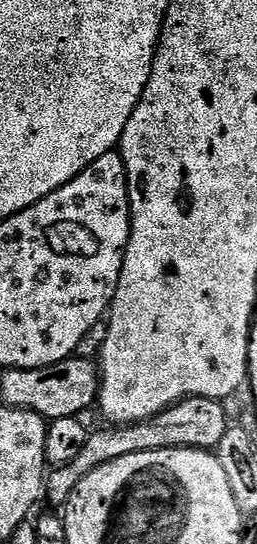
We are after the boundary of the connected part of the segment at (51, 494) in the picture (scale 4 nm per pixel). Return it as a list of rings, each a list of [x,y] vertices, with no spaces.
[[[184,398],[170,408],[158,412],[152,418],[141,422],[127,424],[108,424],[105,430],[93,429],[88,435],[82,452],[70,460],[70,464],[55,467],[46,478],[46,498],[63,507],[68,497],[76,491],[76,486],[87,474],[94,472],[102,464],[110,460],[118,460],[122,456],[130,456],[138,452],[154,452],[155,450],[206,450],[215,451],[226,432],[230,429],[228,414],[219,399]]]

